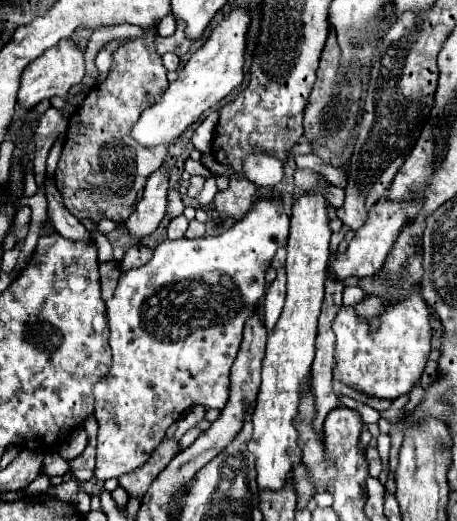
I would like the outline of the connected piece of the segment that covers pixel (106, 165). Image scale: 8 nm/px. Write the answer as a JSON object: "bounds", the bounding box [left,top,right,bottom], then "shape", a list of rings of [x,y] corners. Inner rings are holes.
{"bounds":[54,26,168,224],"shape":[[[150,26],[150,28],[144,28],[142,38],[130,38],[126,44],[114,50],[112,68],[108,72],[108,78],[92,86],[84,102],[76,106],[74,114],[70,116],[70,126],[66,132],[66,146],[62,150],[54,180],[62,194],[64,206],[78,220],[88,218],[92,222],[98,222],[102,218],[108,218],[116,224],[122,224],[132,214],[148,176],[162,166],[168,154],[168,146],[156,146],[154,150],[146,146],[138,146],[138,142],[130,138],[130,130],[138,122],[140,114],[146,108],[154,106],[154,102],[164,94],[166,88],[168,88],[166,68],[162,66],[162,58],[156,52],[156,26]]]}

